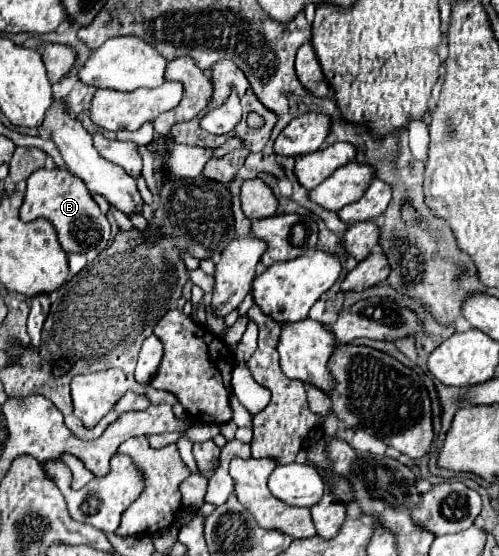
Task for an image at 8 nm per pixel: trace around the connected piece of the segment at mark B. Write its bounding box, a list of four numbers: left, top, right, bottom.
[21,169,111,253]

